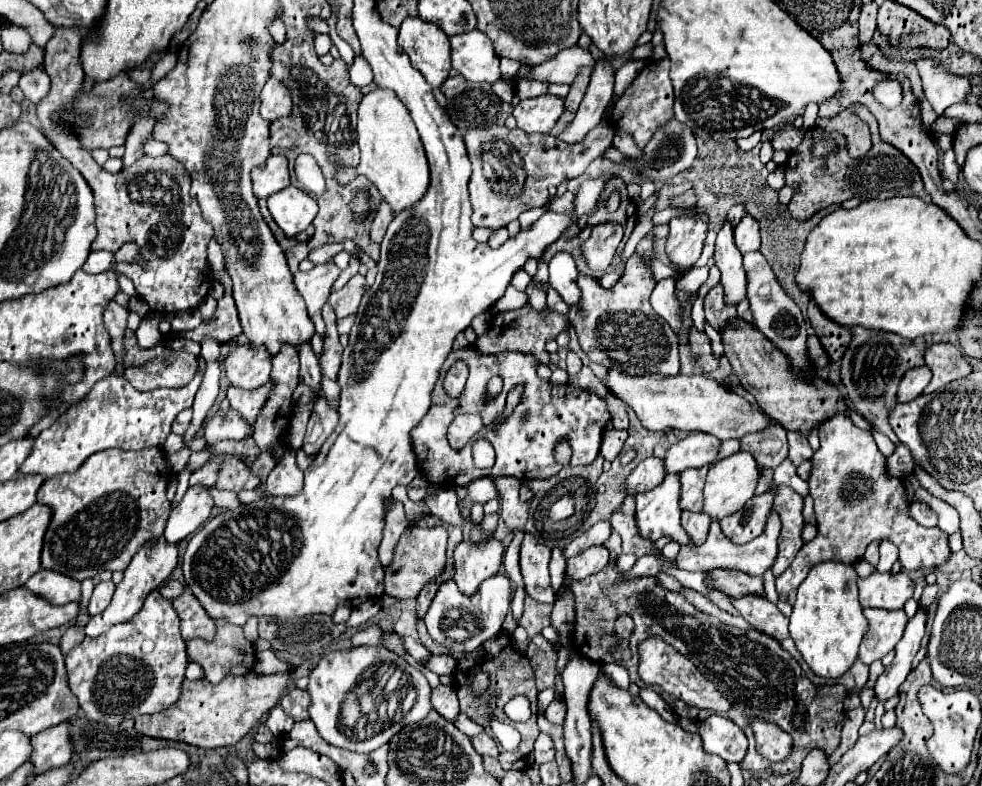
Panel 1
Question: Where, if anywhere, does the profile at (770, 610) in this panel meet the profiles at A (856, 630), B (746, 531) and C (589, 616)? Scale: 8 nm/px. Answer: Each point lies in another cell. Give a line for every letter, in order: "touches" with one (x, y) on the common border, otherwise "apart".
A: touches (787, 628)
B: apart
C: touches (767, 634)

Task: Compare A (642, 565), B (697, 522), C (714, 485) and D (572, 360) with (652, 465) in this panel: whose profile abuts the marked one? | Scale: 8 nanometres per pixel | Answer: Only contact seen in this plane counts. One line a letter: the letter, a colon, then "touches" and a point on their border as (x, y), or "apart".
A: apart
B: apart
C: apart
D: apart

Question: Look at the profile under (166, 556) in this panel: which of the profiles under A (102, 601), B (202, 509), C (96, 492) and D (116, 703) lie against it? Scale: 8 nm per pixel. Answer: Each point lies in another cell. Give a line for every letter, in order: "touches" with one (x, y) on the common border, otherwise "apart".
A: touches (108, 605)
B: touches (168, 541)
C: touches (139, 550)
D: touches (125, 620)

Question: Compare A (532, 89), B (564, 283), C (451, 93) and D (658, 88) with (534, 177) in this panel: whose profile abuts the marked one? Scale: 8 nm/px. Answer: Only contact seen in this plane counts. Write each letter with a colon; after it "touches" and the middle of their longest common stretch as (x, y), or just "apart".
A: apart
B: apart
C: touches (484, 127)
D: touches (612, 124)

